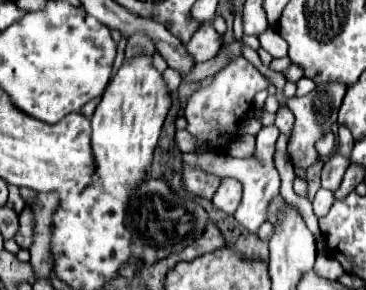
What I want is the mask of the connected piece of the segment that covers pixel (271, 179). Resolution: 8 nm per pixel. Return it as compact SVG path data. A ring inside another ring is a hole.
M264 126L258 134L256 134L256 148L254 154L248 158L230 158L230 156L220 156L214 158L214 154L202 154L202 156L194 156L194 154L184 154L184 162L190 166L198 166L202 168L202 172L210 172L214 176L232 176L236 180L240 180L242 184L242 202L234 214L234 218L250 232L258 232L260 224L266 220L266 208L268 202L280 192L280 176L278 170L274 166L274 150L276 150L276 140L278 140L280 132L276 130L276 126Z

